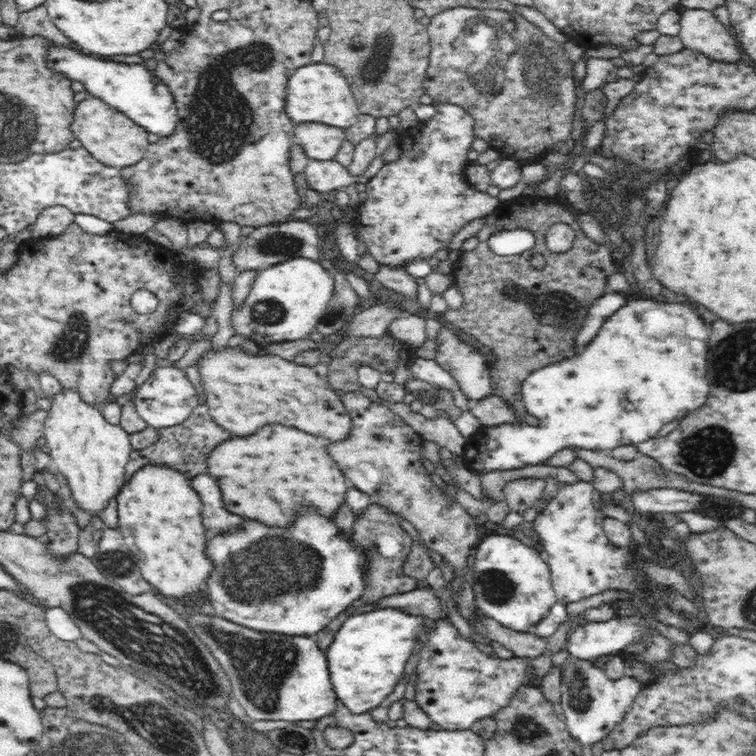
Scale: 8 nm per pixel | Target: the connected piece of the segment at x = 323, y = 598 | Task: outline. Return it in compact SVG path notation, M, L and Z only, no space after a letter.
M302 510L302 514L298 514L298 518L294 518L294 522L290 522L290 526L266 526L264 522L250 522L249 518L244 517L244 520L241 520L241 525L238 525L233 533L222 534L219 537L218 534L212 534L210 530L207 530L206 552L208 552L214 570L210 572L203 594L206 594L206 598L214 606L214 612L230 622L242 624L242 626L252 628L256 632L313 637L322 628L326 628L334 618L338 618L344 610L356 605L359 601L364 601L368 570L367 554L364 554L364 551L356 546L355 539L351 537L351 534L346 536L344 531L340 531L335 520L322 518L322 514L318 514L318 510Z

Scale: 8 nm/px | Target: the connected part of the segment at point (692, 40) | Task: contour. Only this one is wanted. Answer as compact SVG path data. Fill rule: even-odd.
M681 8L679 37L682 44L715 61L740 60L736 40L728 34L711 10Z

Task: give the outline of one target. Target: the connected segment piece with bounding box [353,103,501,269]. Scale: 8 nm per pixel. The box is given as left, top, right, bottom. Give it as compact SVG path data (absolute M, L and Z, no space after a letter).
M439 104L435 106L433 118L426 126L409 128L403 131L400 140L402 156L384 165L366 184L366 191L354 220L356 238L366 247L366 252L378 262L379 266L401 267L414 260L426 260L443 248L447 248L452 236L471 220L486 217L501 202L485 192L475 191L465 177L469 163L468 151L475 141L474 120L464 109L457 105Z

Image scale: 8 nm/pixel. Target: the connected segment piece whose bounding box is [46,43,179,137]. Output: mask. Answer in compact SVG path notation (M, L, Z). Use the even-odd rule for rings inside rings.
M53 43L46 51L48 66L58 75L70 78L70 82L79 82L88 93L88 98L100 99L108 107L126 114L128 119L142 126L147 132L169 137L178 124L175 99L171 89L148 66L126 64L117 60L100 58L85 52L80 46Z

